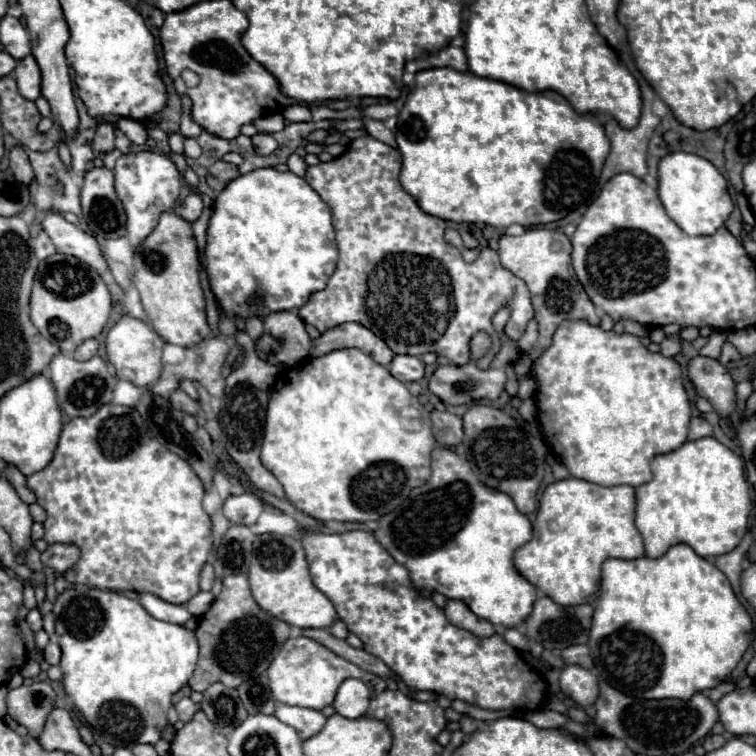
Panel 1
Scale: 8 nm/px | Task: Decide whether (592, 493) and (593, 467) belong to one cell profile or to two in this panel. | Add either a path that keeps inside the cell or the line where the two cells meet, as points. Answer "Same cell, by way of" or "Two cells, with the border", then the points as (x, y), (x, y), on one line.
Two cells, with the border (571, 477), (587, 480), (588, 482), (592, 482), (592, 484), (598, 484)

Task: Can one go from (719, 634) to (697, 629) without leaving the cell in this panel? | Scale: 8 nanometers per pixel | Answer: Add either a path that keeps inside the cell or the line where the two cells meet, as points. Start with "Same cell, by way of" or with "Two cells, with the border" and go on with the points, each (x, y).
Same cell, by way of (708, 634)

